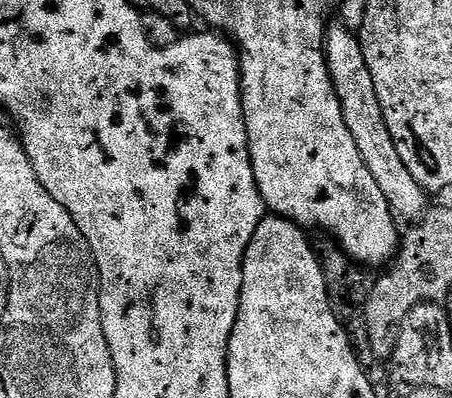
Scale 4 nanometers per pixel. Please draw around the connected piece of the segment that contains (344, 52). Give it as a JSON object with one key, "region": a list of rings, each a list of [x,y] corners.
{"region":[[[329,25],[324,31],[324,58],[328,62],[328,75],[340,101],[346,128],[350,128],[350,136],[354,136],[354,144],[358,144],[358,152],[362,152],[362,160],[366,160],[366,168],[370,168],[370,176],[374,176],[378,188],[382,188],[382,196],[386,196],[390,209],[401,219],[404,217],[412,218],[408,220],[419,220],[429,209],[429,195],[418,184],[418,180],[414,180],[414,176],[410,176],[410,168],[406,168],[406,164],[402,164],[402,156],[398,156],[398,148],[394,148],[394,140],[390,140],[390,128],[386,128],[382,104],[378,100],[378,92],[374,92],[374,76],[370,76],[370,68],[366,64],[366,56],[360,47],[359,37],[347,26],[335,25]]]}

